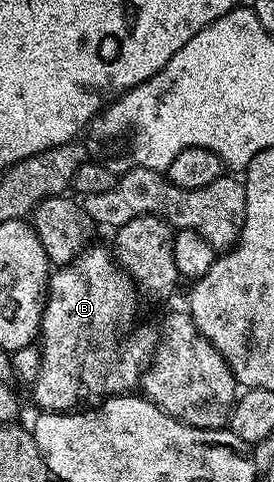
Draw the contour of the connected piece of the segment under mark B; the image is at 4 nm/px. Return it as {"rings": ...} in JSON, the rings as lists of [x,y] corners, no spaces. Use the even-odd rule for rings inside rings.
{"rings":[[[89,246],[74,257],[68,264],[61,264],[49,275],[46,285],[46,295],[44,297],[44,313],[42,314],[42,322],[40,323],[40,335],[38,337],[38,347],[40,350],[40,369],[38,370],[38,378],[31,381],[32,400],[37,404],[37,409],[45,412],[67,412],[75,409],[76,404],[83,396],[96,396],[95,398],[107,398],[109,396],[118,396],[128,394],[133,391],[132,388],[141,383],[144,378],[144,371],[148,368],[148,363],[152,360],[152,353],[156,350],[156,342],[158,339],[157,329],[140,328],[133,334],[129,340],[120,340],[124,336],[124,332],[128,332],[132,328],[132,323],[136,320],[136,296],[138,297],[138,289],[131,276],[116,263],[116,257],[111,251],[108,252],[104,248],[96,248],[97,246]]]}

